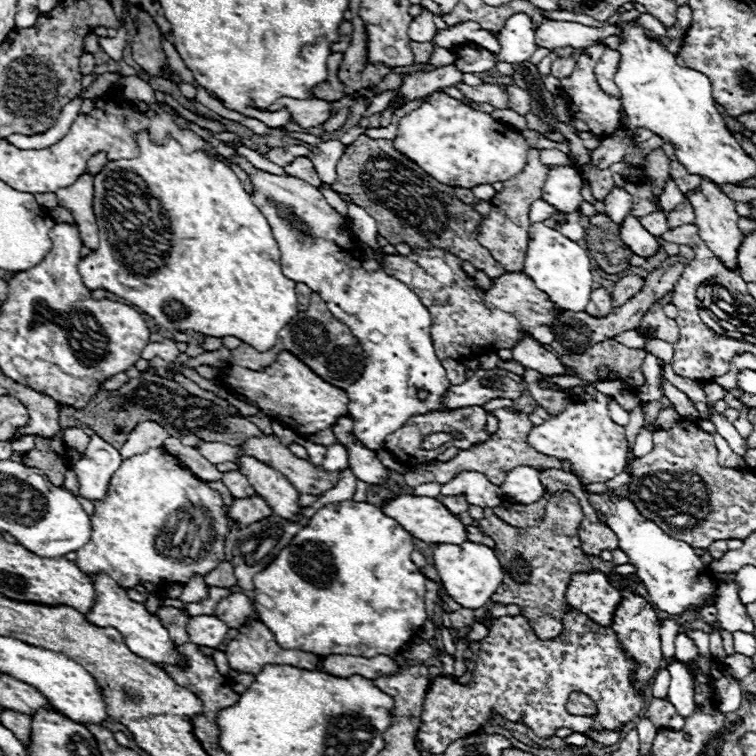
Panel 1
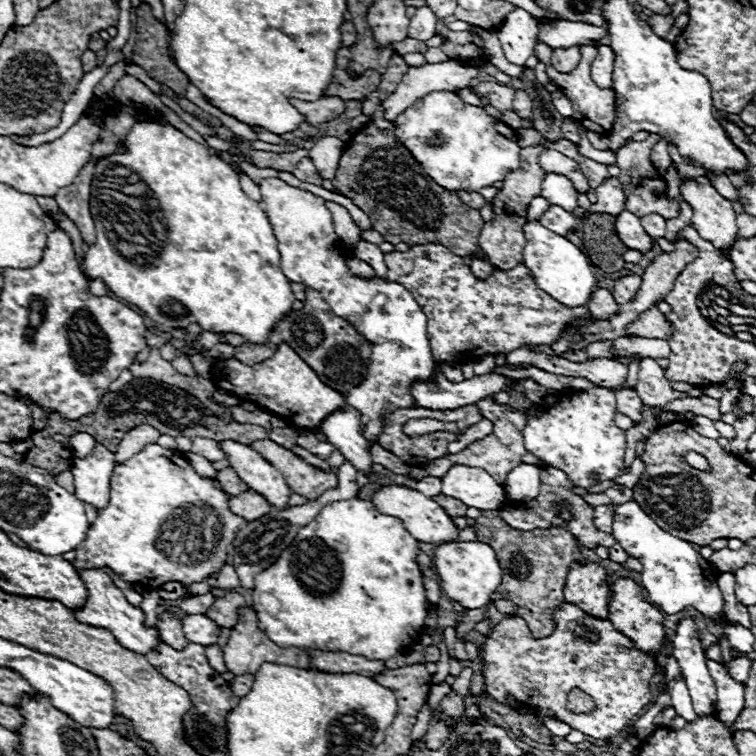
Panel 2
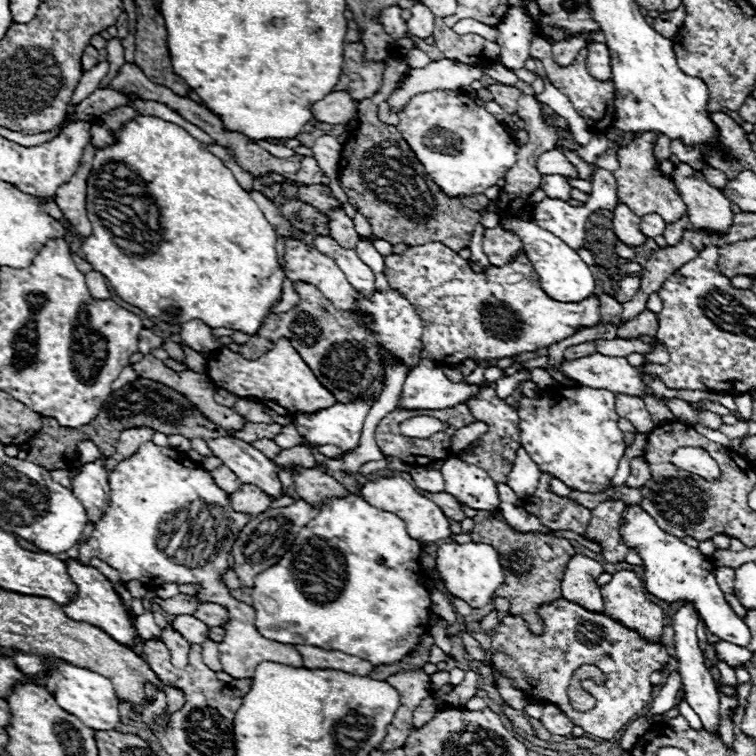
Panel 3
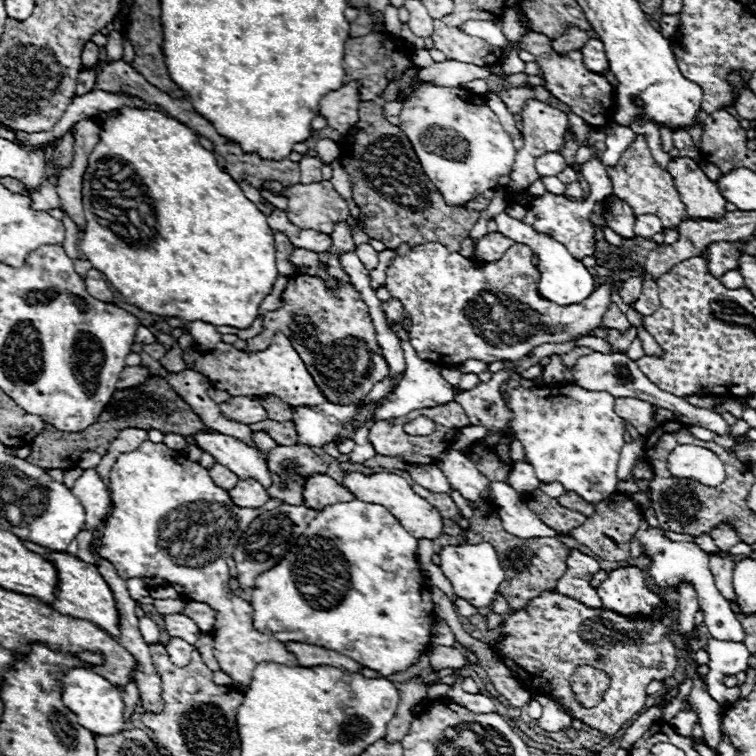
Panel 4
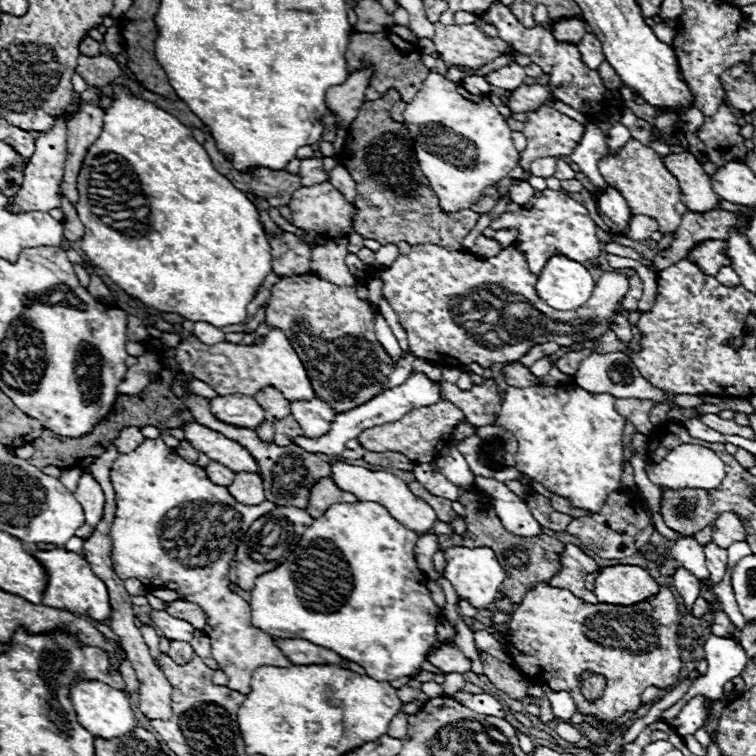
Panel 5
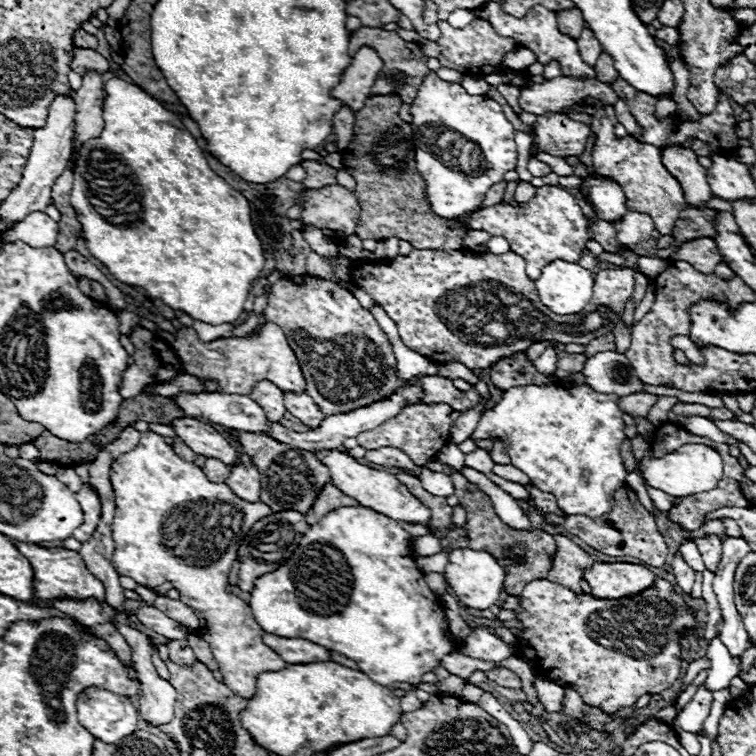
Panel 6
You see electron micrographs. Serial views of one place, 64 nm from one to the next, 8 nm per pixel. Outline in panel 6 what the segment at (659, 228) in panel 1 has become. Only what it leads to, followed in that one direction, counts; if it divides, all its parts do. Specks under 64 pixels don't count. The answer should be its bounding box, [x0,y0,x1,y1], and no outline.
[612,210,656,246]

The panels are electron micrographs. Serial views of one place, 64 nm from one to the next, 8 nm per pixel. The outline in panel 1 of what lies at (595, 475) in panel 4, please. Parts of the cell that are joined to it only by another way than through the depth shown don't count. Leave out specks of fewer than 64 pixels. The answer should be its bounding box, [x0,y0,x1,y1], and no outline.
[528,392,628,484]

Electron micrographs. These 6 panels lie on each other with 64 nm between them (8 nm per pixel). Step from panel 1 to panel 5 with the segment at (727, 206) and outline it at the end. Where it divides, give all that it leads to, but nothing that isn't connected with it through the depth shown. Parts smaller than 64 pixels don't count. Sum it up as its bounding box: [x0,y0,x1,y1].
[664,152,720,212]

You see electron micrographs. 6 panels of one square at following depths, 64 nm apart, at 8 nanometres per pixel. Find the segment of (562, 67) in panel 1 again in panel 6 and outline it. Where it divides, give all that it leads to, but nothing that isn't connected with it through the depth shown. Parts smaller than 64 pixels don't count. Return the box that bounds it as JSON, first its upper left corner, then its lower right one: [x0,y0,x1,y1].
[556,6,586,40]

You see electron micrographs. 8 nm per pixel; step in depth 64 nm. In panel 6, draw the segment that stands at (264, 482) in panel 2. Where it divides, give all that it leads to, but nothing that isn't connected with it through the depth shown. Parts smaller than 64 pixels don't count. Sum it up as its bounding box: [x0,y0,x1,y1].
[172,418,236,466]

